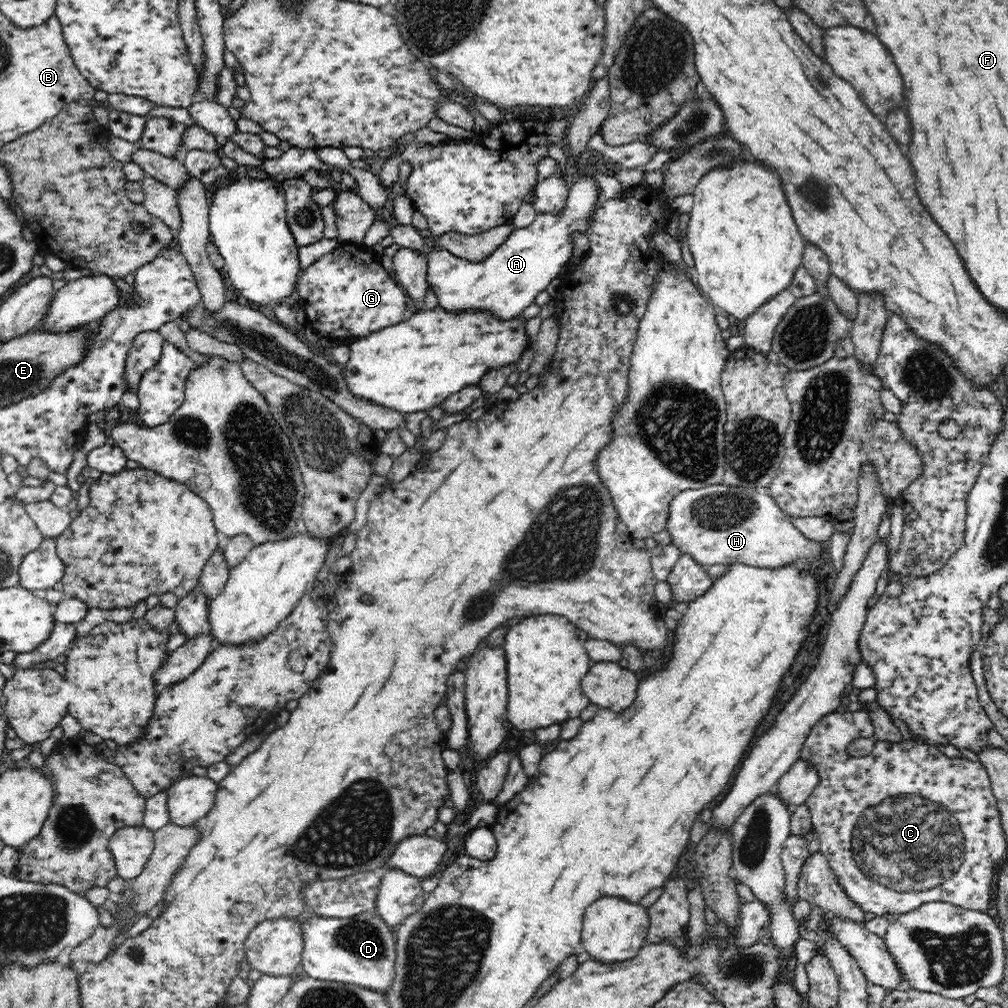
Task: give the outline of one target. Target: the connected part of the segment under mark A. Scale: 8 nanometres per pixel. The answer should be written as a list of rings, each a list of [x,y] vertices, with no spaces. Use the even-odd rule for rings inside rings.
[[[584,175],[576,179],[568,192],[560,214],[536,214],[533,222],[515,229],[506,242],[484,260],[470,262],[440,248],[427,254],[427,283],[436,294],[438,304],[448,312],[483,310],[495,318],[512,320],[524,312],[572,256],[571,234],[585,230],[593,221],[596,205],[604,197],[595,177]]]

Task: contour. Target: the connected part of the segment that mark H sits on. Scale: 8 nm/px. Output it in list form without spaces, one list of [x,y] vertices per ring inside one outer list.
[[[712,484],[706,488],[688,489],[674,496],[670,506],[668,506],[667,530],[671,535],[672,542],[670,544],[678,547],[682,554],[689,554],[698,561],[702,566],[714,566],[714,564],[747,564],[748,566],[758,566],[760,568],[782,568],[786,564],[794,564],[794,562],[802,562],[806,566],[818,562],[824,556],[824,546],[811,538],[806,538],[800,530],[797,530],[791,523],[785,512],[776,504],[773,496],[770,496],[767,490],[744,488],[738,486],[728,486],[726,484]]]

